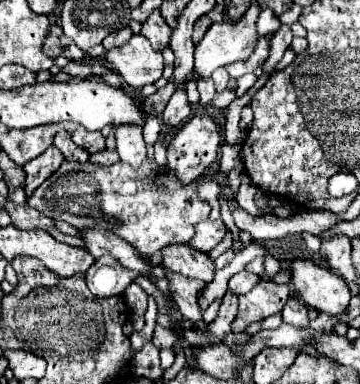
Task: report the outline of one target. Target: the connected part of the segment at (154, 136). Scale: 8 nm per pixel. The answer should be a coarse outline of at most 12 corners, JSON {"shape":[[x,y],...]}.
{"shape":[[147,117],[143,125],[143,138],[154,145],[161,133],[159,119]]}

